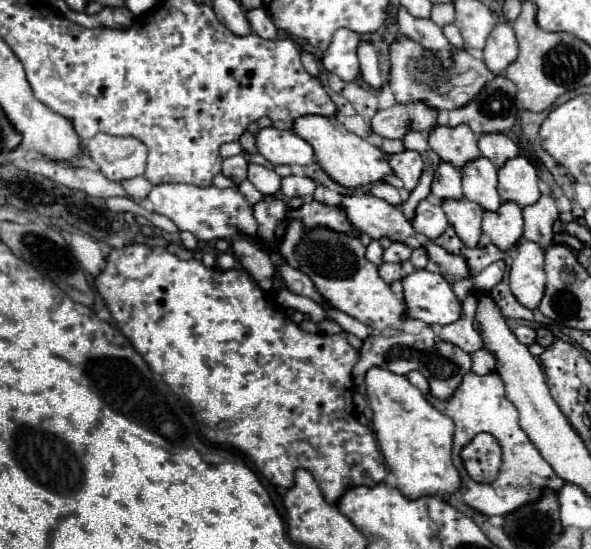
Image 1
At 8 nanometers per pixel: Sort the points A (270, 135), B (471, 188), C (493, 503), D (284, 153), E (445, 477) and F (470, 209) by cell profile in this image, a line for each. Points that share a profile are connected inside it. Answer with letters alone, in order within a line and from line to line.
A D
B
C
E
F

